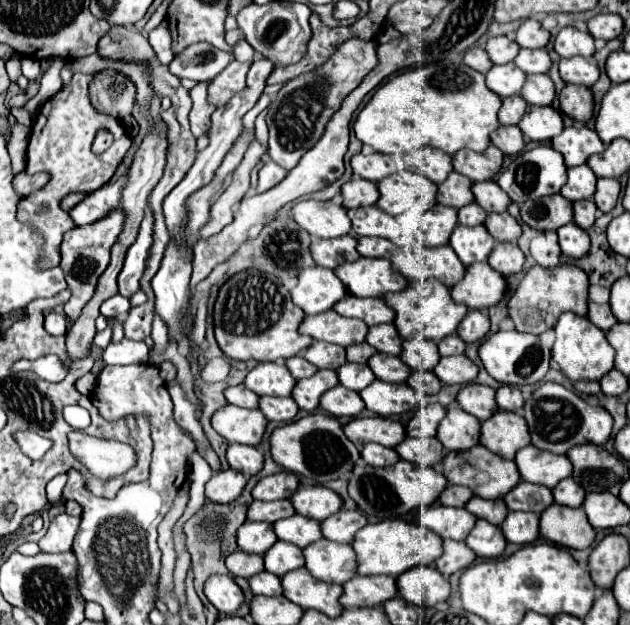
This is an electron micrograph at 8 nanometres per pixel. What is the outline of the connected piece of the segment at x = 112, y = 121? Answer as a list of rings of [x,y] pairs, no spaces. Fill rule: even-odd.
[[[78,72],[72,74],[72,80],[66,86],[62,86],[38,110],[38,116],[34,118],[32,136],[30,136],[30,144],[28,144],[26,151],[26,170],[48,172],[50,182],[44,188],[40,188],[40,190],[36,190],[30,196],[20,200],[16,218],[22,224],[28,224],[30,220],[34,220],[36,228],[40,230],[40,234],[44,238],[44,256],[39,262],[41,269],[59,265],[59,247],[62,236],[64,236],[64,232],[74,228],[70,214],[60,208],[60,200],[70,193],[91,194],[99,189],[102,184],[106,184],[114,176],[116,166],[120,164],[120,160],[124,158],[128,148],[132,146],[132,140],[130,140],[124,124],[118,118],[112,118],[108,114],[100,114],[90,104],[90,98],[88,98],[90,80],[92,80],[92,76],[88,76],[88,74],[78,74]],[[100,128],[114,134],[114,144],[106,152],[94,154],[90,148],[92,148],[94,136]],[[38,206],[46,206],[48,210],[44,214],[36,214]]]

